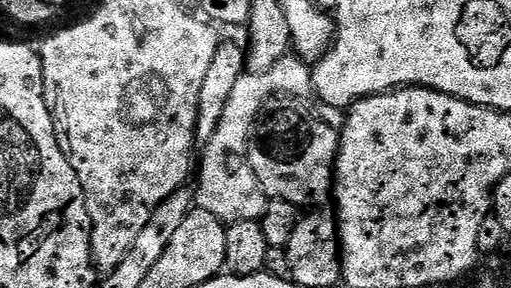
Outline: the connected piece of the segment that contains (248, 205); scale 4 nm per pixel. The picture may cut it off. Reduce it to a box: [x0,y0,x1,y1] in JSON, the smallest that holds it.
[196,56,312,224]

